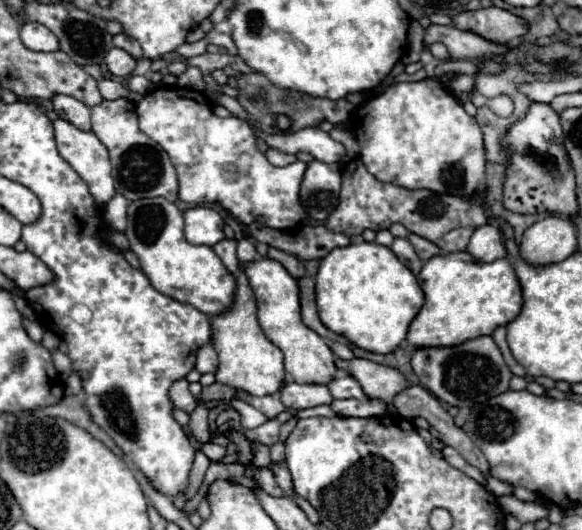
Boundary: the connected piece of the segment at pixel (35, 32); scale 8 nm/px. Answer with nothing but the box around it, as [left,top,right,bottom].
[20,22,58,52]

